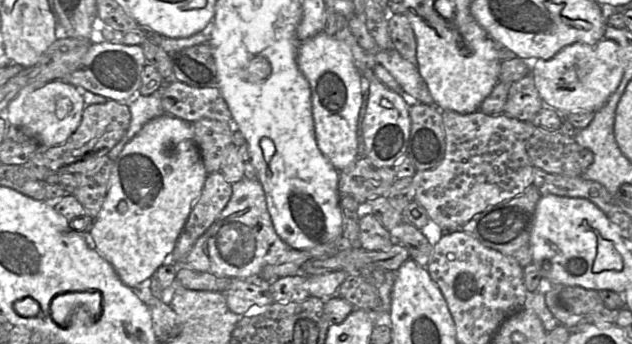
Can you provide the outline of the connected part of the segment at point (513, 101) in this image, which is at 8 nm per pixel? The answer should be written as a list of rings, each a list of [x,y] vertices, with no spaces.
[[[530,73],[511,84],[503,113],[530,122],[543,107],[544,102]]]

